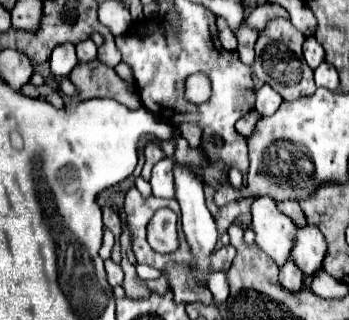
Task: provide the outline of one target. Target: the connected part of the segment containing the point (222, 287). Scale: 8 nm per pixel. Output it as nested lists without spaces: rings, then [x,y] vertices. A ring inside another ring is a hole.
[[[225,271],[210,273],[206,285],[208,285],[208,289],[212,291],[212,295],[214,295],[214,299],[218,303],[224,303],[226,301],[226,297],[228,297],[228,279]]]

